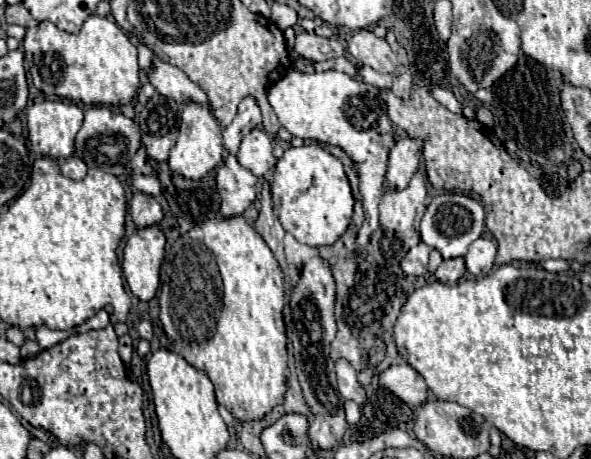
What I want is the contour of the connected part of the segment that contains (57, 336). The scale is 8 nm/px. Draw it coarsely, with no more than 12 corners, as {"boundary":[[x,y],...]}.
{"boundary":[[48,326],[36,330],[40,348],[52,348],[54,344],[72,336],[74,330],[62,332]]}

